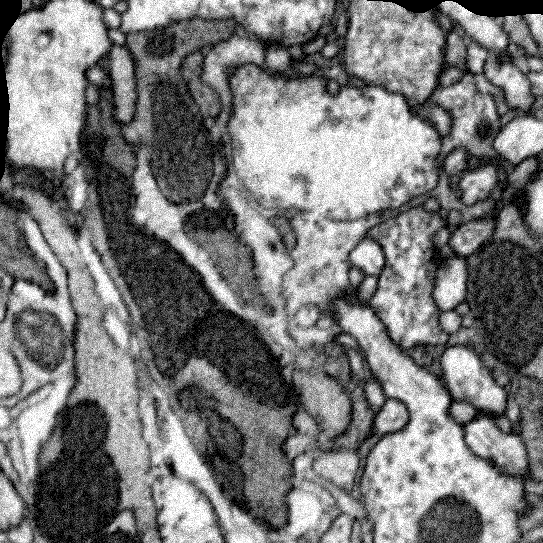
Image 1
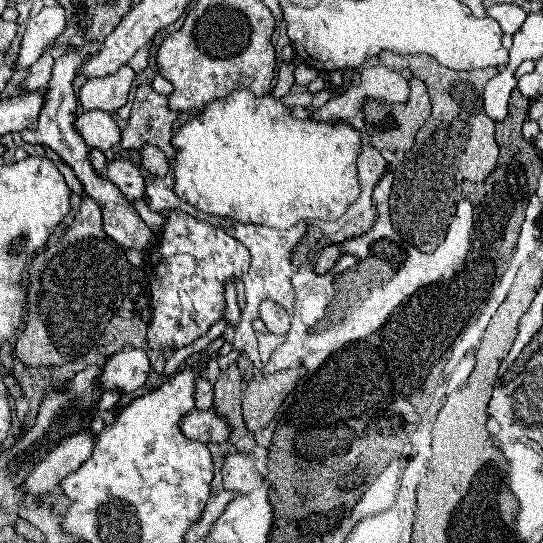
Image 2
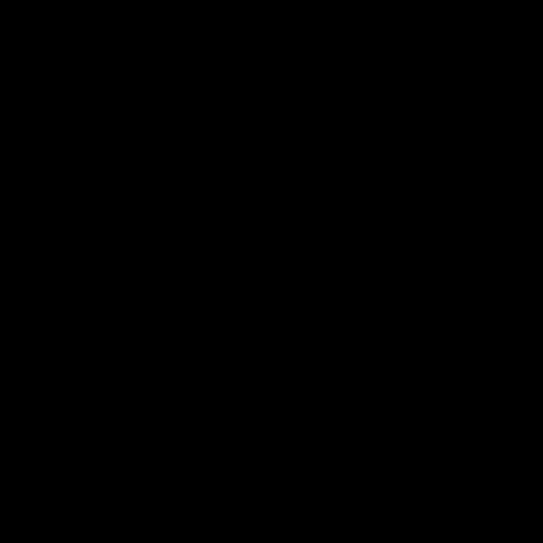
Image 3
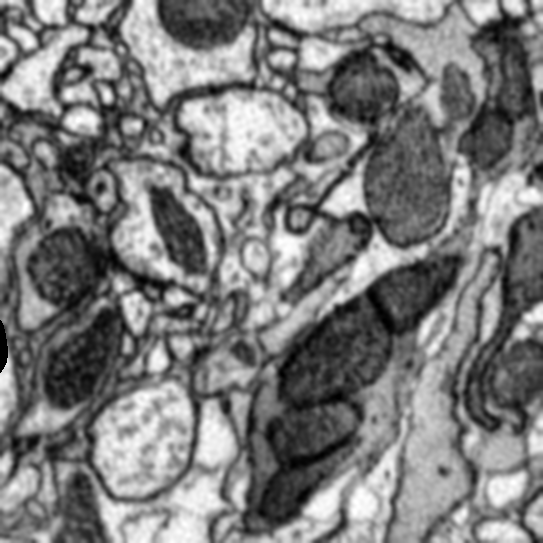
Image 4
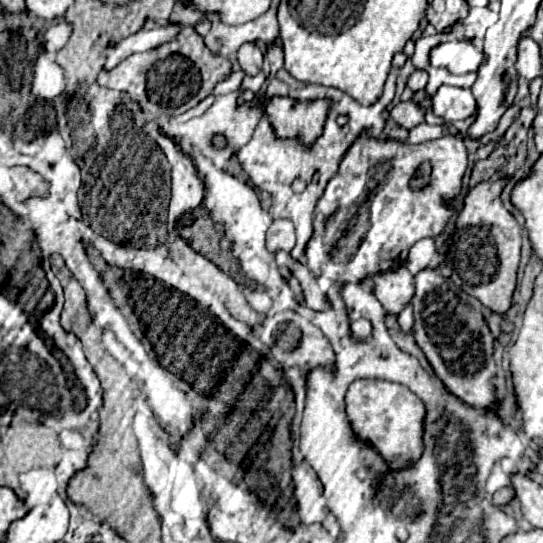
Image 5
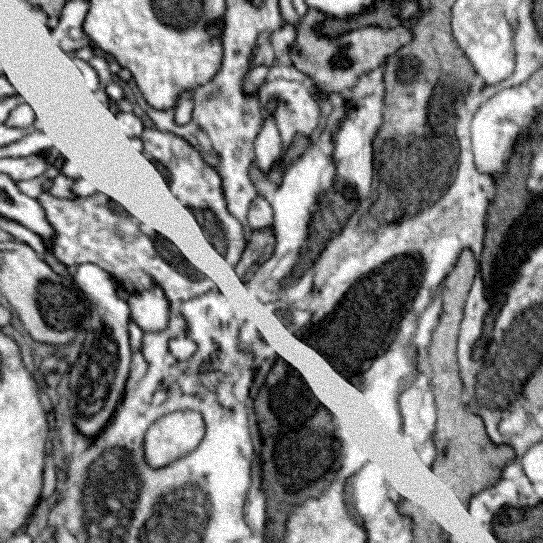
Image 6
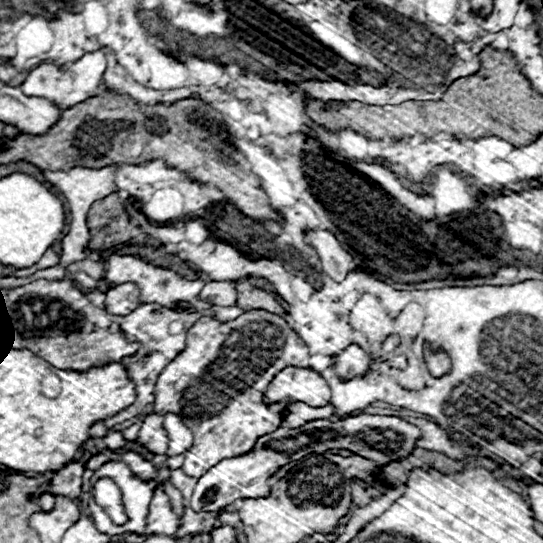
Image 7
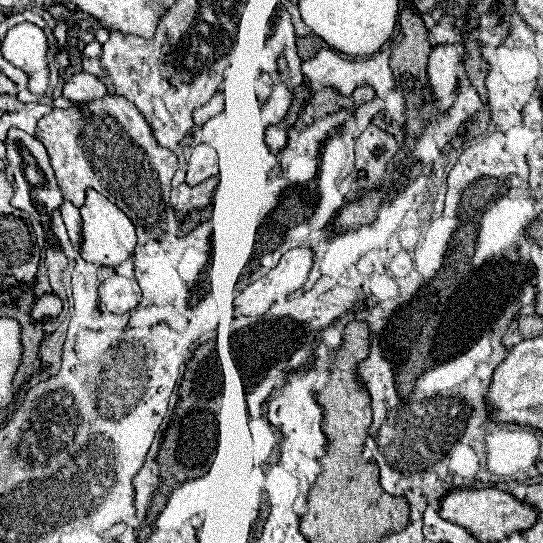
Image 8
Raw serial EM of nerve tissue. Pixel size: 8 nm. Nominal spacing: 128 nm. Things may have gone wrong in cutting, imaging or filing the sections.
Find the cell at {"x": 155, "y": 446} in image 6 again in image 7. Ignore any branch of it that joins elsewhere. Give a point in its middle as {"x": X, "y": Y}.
{"x": 439, "y": 363}

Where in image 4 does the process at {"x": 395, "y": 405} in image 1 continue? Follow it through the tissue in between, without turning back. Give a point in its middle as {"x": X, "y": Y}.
{"x": 234, "y": 364}

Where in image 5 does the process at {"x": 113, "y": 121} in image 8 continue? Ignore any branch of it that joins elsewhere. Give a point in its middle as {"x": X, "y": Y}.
{"x": 366, "y": 222}

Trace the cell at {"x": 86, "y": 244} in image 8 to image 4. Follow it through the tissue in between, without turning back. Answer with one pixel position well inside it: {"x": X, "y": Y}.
{"x": 137, "y": 309}

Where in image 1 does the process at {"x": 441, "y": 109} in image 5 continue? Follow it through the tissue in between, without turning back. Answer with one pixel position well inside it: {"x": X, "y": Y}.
{"x": 475, "y": 186}

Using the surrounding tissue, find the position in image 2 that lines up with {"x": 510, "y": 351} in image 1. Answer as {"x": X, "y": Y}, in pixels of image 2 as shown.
{"x": 76, "y": 345}

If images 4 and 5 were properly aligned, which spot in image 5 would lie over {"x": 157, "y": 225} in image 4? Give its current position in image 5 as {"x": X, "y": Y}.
{"x": 377, "y": 215}

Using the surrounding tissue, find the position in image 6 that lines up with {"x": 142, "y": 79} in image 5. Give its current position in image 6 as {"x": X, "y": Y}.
{"x": 376, "y": 42}

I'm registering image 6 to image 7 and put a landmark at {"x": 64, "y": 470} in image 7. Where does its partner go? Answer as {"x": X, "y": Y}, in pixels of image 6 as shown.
{"x": 90, "y": 34}

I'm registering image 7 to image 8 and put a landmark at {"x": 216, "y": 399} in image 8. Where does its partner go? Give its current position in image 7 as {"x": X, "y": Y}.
{"x": 427, "y": 245}

